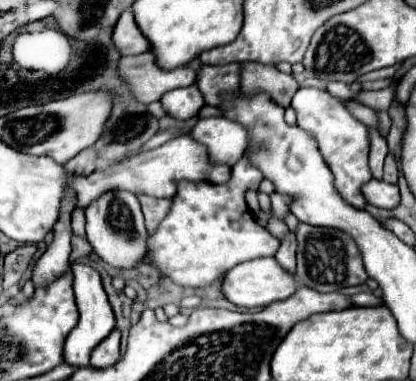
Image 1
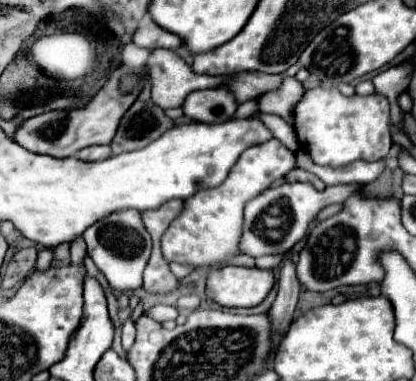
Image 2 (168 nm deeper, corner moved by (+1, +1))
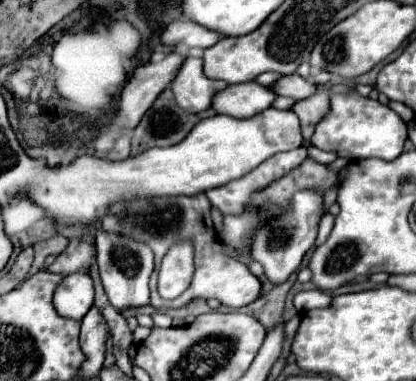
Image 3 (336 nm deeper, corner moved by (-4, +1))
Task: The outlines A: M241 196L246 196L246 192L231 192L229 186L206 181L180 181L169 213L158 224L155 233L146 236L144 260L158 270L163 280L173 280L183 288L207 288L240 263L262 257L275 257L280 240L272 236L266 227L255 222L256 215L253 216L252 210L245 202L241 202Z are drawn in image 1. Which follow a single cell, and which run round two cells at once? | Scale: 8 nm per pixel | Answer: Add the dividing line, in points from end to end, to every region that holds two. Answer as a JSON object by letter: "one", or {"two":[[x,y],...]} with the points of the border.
{"A":"one"}

